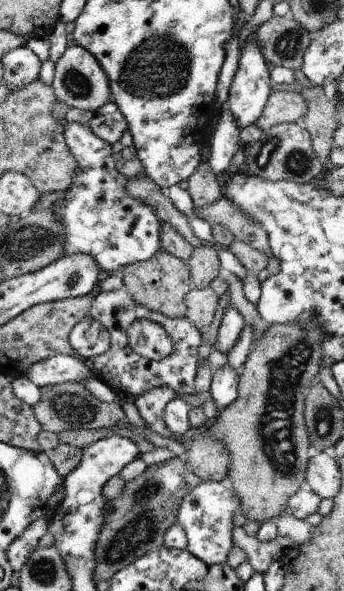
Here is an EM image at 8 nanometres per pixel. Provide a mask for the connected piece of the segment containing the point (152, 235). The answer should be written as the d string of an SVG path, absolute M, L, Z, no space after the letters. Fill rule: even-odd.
M70 123L64 130L65 135L69 135L68 147L73 147L72 154L77 155L80 165L80 173L74 178L72 186L65 191L66 199L61 204L49 208L62 221L64 227L64 255L79 252L92 255L98 261L103 276L120 274L129 264L151 259L161 250L161 220L149 206L126 193L128 179L118 172L120 163L112 158L112 145L105 143L105 140L96 136L88 127L78 123Z

